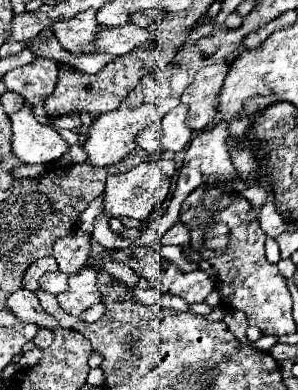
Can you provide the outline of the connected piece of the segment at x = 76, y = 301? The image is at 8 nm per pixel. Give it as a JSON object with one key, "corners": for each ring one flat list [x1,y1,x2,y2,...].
{"corners":[[90,266,68,276,68,292,56,296,62,310,66,310,72,316,80,316,90,306,102,302,102,292,98,290,98,276,98,270]]}

